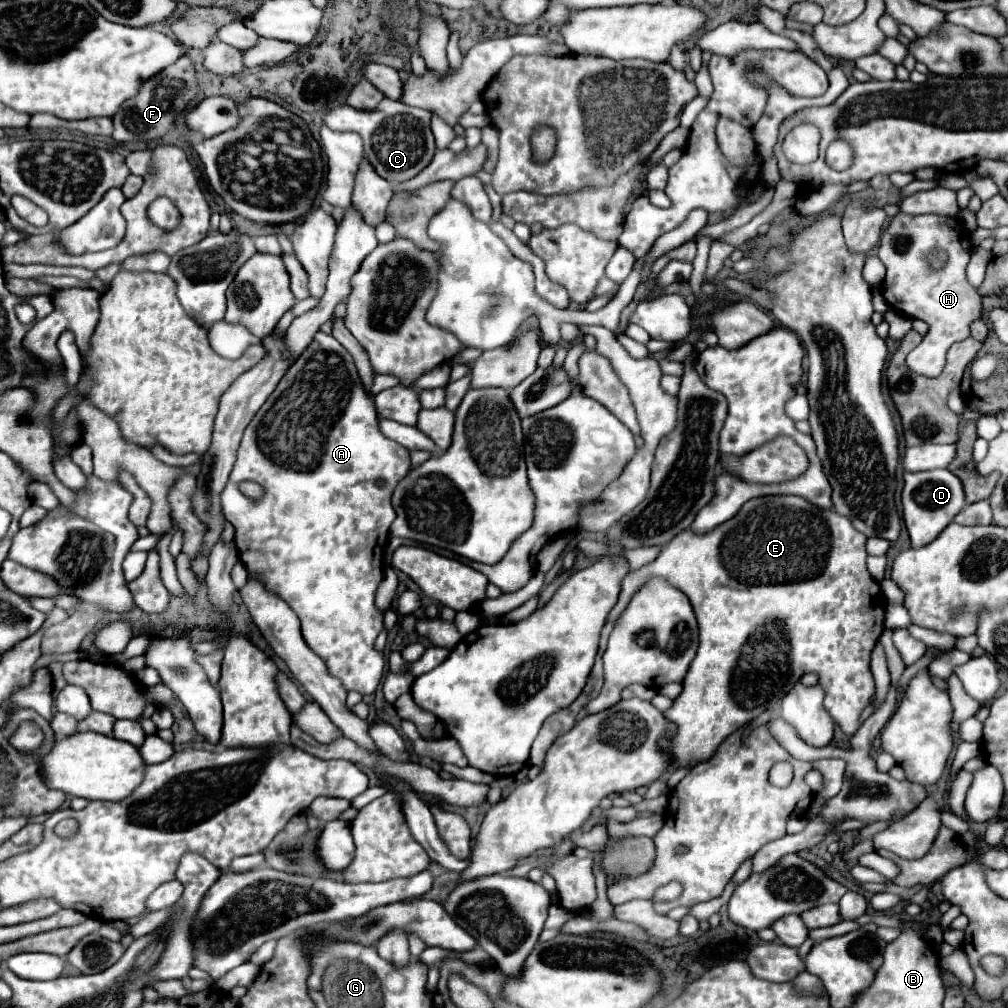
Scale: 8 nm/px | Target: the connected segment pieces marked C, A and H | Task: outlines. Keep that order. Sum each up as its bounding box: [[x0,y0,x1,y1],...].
[[326,98,436,184],[222,332,410,694],[878,212,982,376]]

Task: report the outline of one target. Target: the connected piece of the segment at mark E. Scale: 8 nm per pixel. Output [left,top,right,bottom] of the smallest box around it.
[622,496,884,772]

